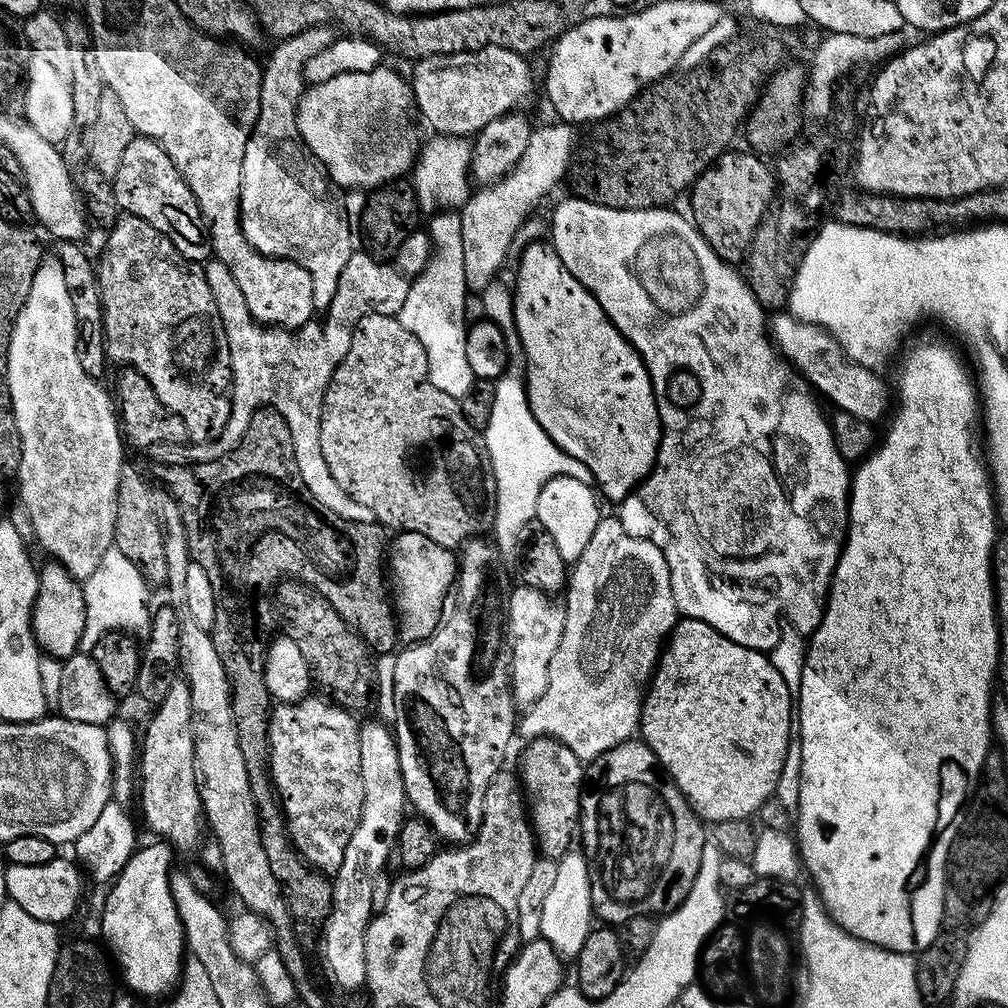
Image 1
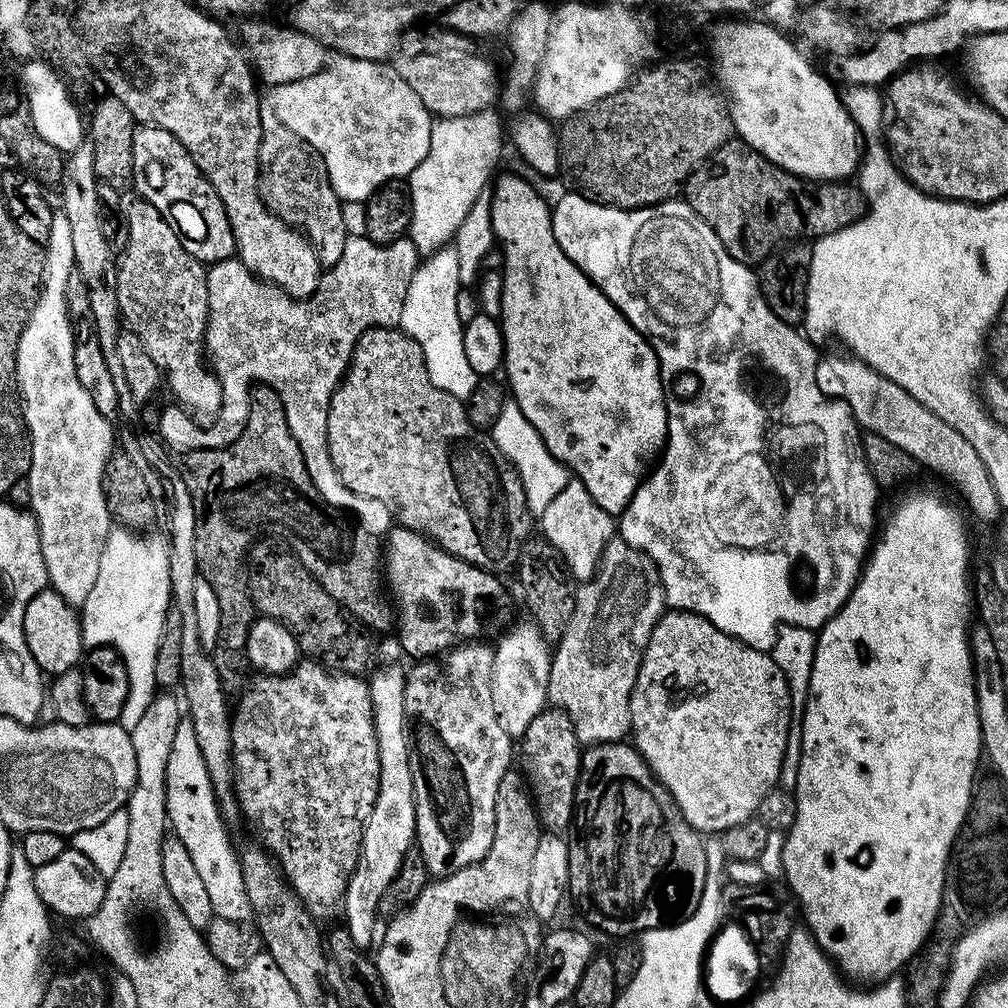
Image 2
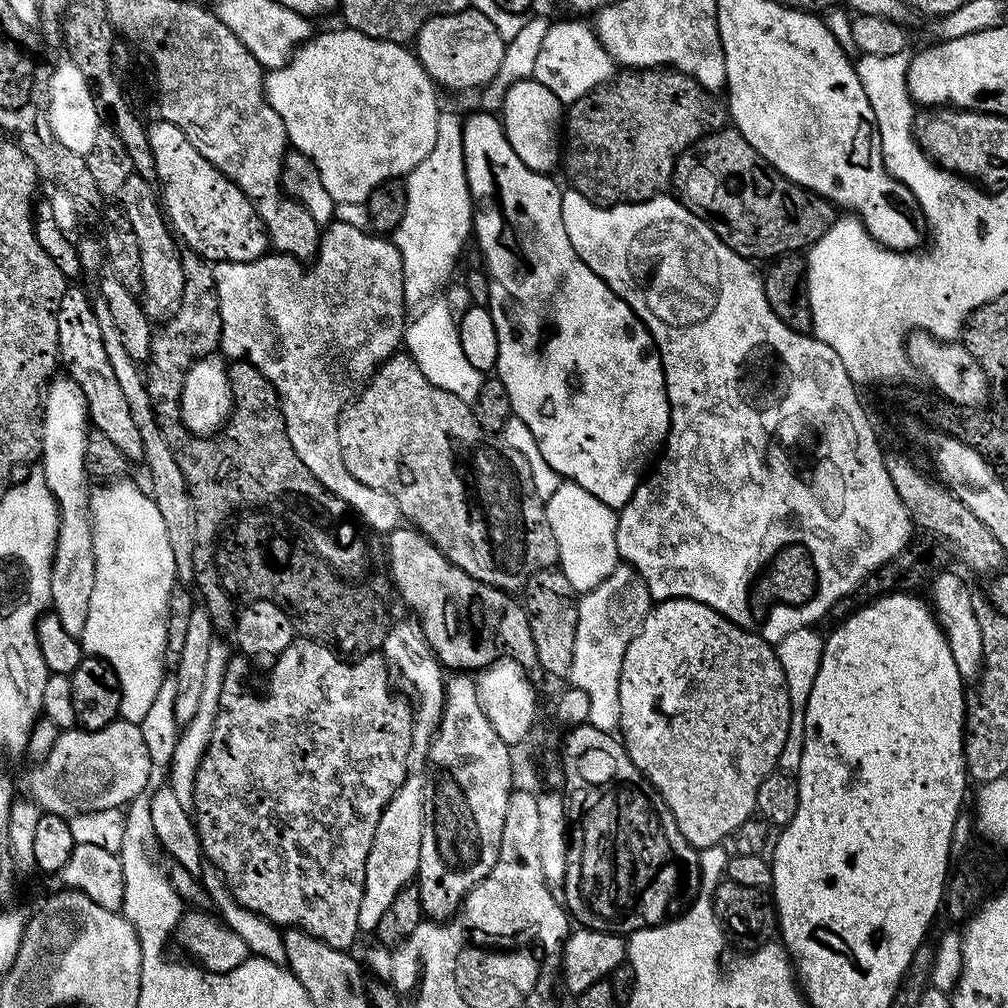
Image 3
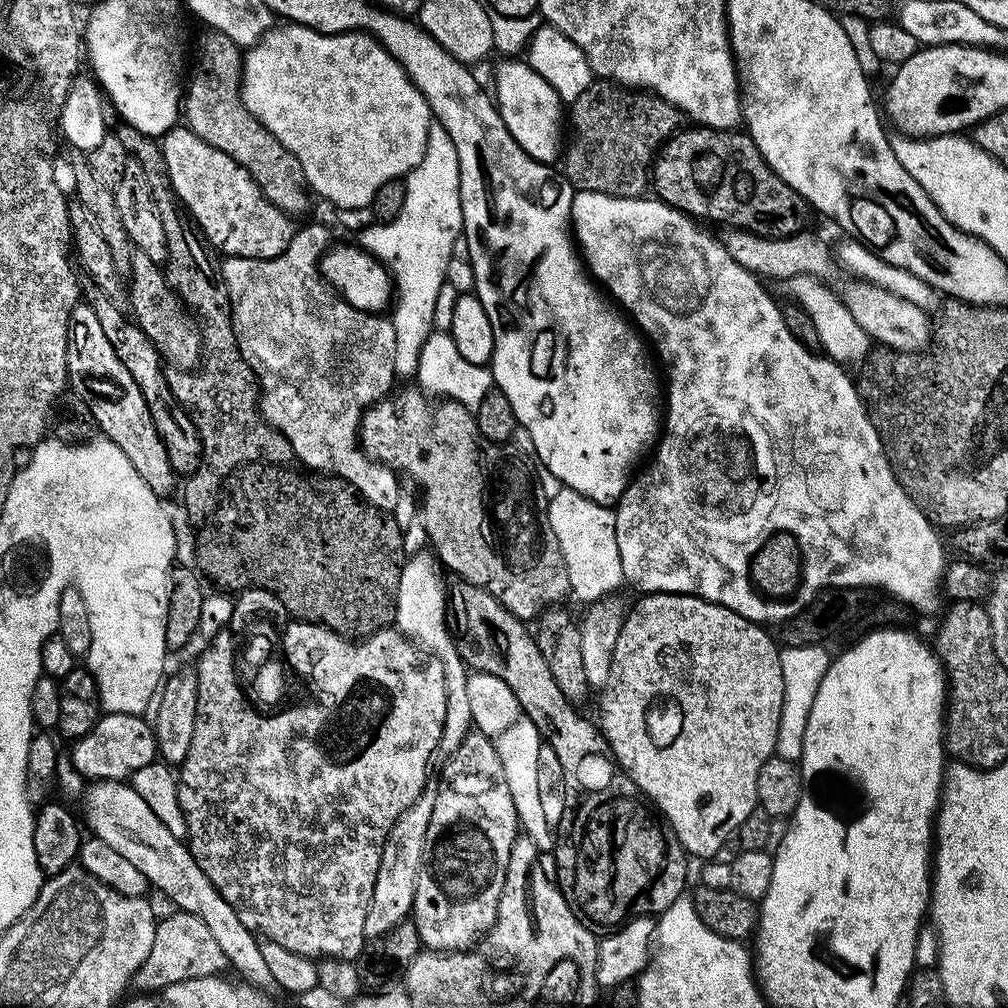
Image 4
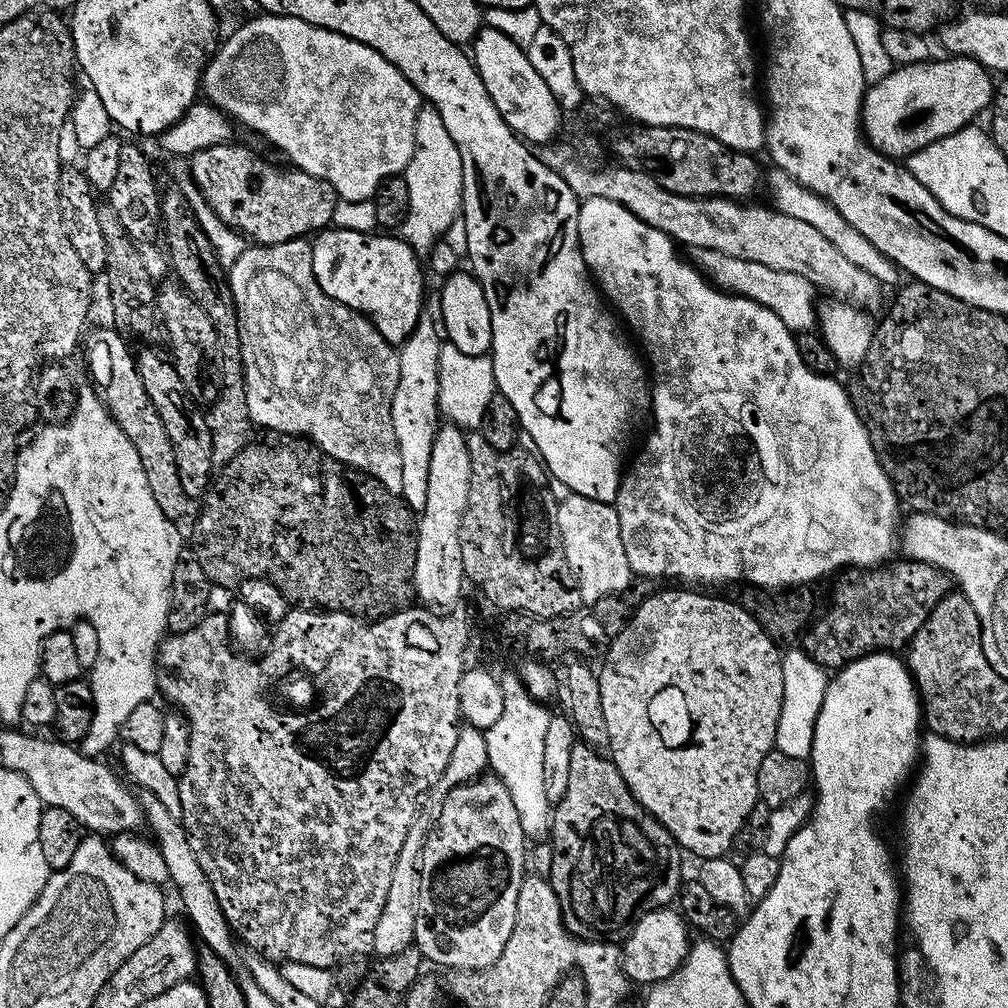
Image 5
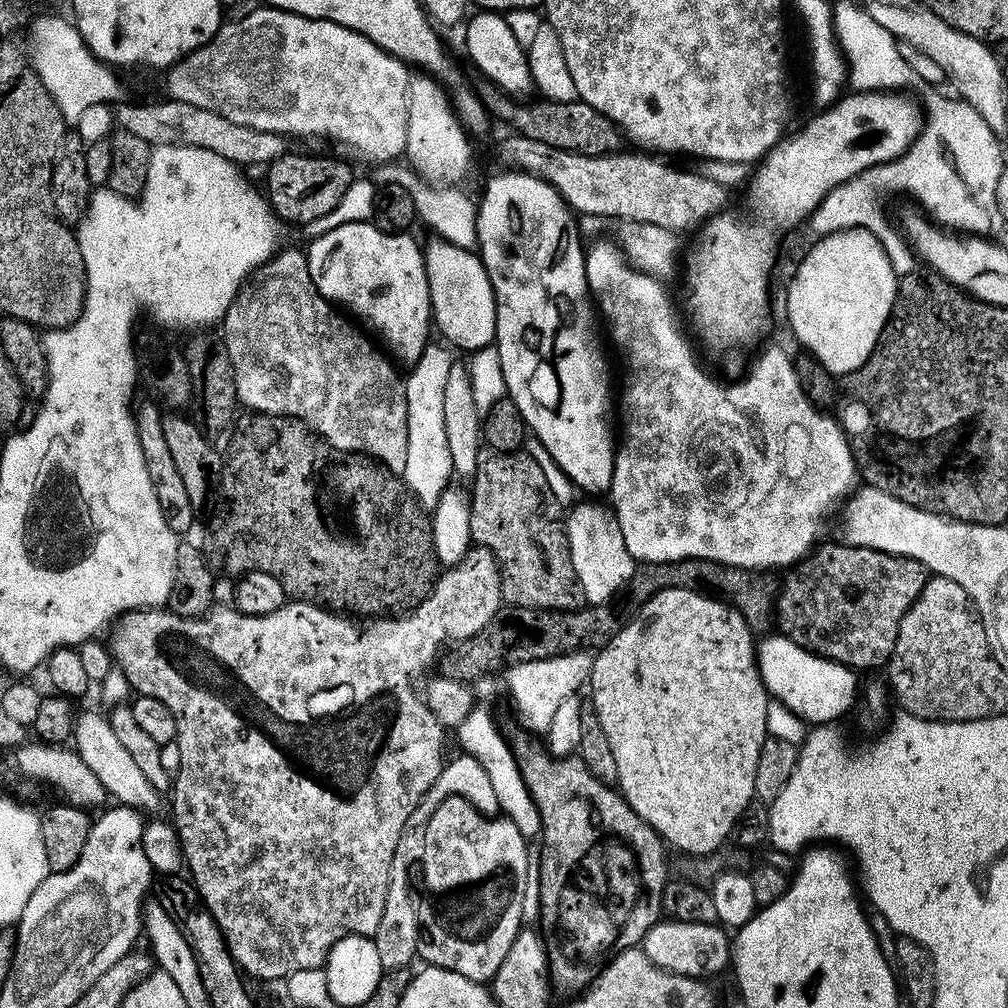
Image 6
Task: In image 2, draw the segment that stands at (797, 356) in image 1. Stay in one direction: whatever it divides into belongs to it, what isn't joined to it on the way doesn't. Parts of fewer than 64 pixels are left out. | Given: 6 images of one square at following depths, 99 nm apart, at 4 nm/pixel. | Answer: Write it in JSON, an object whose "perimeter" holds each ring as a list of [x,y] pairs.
{"perimeter":[[[832,352],[817,359],[818,390],[822,390],[824,396],[841,400],[852,411],[852,417],[864,432],[882,434],[882,438],[894,442],[894,446],[911,456],[917,465],[925,464],[942,479],[949,480],[956,487],[957,494],[968,503],[969,513],[972,511],[980,520],[999,521],[1002,509],[998,494],[994,490],[994,482],[990,482],[990,474],[986,474],[986,465],[982,458],[978,458],[978,450],[974,450],[974,446],[970,446],[954,426],[942,422],[938,414],[918,402],[918,398],[906,394],[898,382],[890,382],[890,378],[851,354],[843,355]]]}

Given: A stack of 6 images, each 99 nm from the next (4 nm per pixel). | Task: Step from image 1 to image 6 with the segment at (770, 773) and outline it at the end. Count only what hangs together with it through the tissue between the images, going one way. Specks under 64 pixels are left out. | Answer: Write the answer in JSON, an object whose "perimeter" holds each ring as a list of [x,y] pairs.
{"perimeter":[[[671,588],[654,594],[650,602],[642,605],[639,614],[626,627],[618,630],[618,634],[614,634],[614,638],[610,638],[610,642],[595,653],[592,661],[590,706],[598,714],[598,722],[602,730],[606,730],[606,739],[610,741],[614,763],[618,765],[616,784],[620,795],[660,835],[665,845],[673,849],[676,847],[680,852],[689,852],[692,856],[708,856],[730,840],[742,810],[746,810],[756,795],[754,770],[758,770],[758,754],[762,750],[762,742],[769,737],[766,706],[770,697],[760,677],[760,667],[756,665],[758,644],[752,639],[754,633],[737,608],[702,592]]]}

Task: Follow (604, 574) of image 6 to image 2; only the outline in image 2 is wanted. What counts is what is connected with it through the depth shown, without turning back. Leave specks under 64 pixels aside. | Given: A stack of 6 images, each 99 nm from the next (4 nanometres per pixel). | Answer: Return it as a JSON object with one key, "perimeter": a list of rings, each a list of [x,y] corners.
{"perimeter":[[[569,482],[546,506],[546,510],[539,517],[538,524],[544,527],[543,539],[549,540],[560,552],[564,560],[564,567],[577,581],[583,582],[596,573],[600,566],[600,555],[604,547],[614,539],[614,518],[586,490],[586,486],[579,482]]]}

